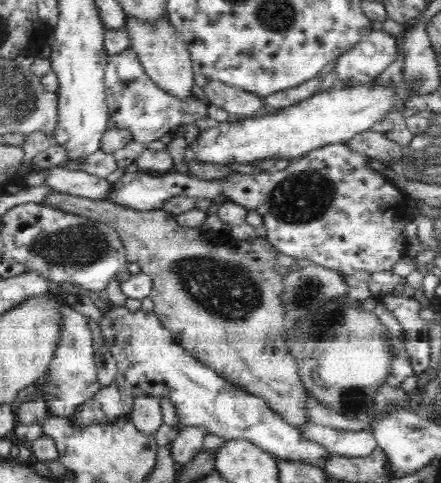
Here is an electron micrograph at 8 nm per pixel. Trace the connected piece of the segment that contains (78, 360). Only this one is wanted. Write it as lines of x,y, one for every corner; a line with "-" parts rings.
61,303
61,333
57,337
57,349
53,353
47,382
36,387
31,385
19,391
17,397
22,403
25,401
37,401
39,398
46,399
50,414
55,417
71,417
78,411
79,407
102,389
98,381
97,367
93,361
95,351
93,350
93,338
89,328
88,316
78,312
73,307

